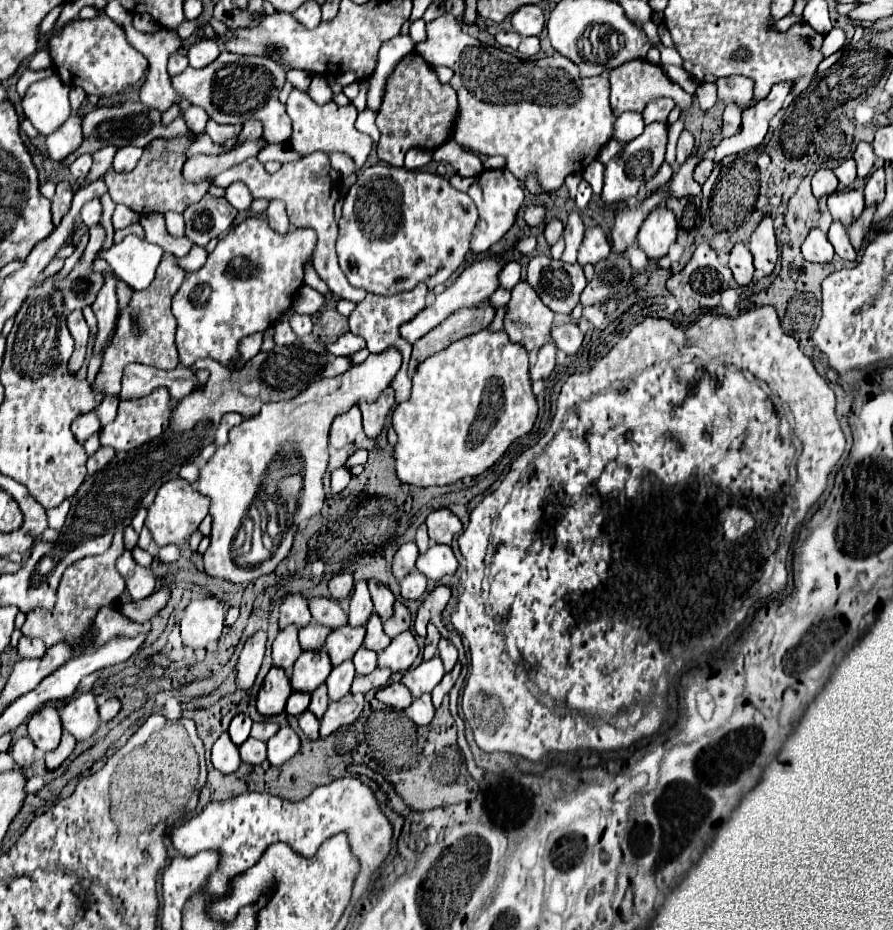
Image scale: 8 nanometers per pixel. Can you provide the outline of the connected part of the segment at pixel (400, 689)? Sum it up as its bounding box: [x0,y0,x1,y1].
[376,683,412,709]

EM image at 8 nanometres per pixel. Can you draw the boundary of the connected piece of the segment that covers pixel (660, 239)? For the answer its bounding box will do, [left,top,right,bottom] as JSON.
[638,205,678,261]

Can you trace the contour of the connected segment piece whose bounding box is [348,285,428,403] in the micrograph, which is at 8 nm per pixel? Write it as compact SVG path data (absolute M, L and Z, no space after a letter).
M416 285L412 291L402 291L398 295L392 295L392 297L384 297L384 295L366 295L364 301L360 301L356 305L356 309L350 313L348 321L350 321L350 331L358 337L362 337L366 341L366 347L370 349L370 353L382 353L386 351L388 347L398 347L404 355L404 363L402 363L402 377L396 377L392 381L392 389L396 393L396 403L400 401L406 401L406 397L410 397L410 379L406 375L406 369L408 369L408 359L410 359L410 351L412 351L412 345L408 345L406 341L402 341L400 333L398 333L398 327L406 321L410 321L418 311L424 309L426 305L426 285Z

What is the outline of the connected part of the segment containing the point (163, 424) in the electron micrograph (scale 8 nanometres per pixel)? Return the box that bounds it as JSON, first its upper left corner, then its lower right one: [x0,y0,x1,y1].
[100,387,172,451]

